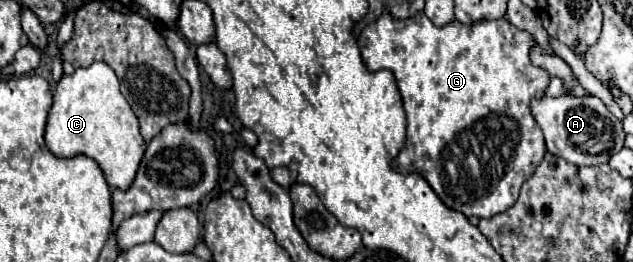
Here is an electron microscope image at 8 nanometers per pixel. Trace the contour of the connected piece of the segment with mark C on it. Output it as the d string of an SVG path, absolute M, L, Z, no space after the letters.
M106 62L76 68L72 76L64 76L56 84L54 104L44 128L44 142L54 156L90 156L102 168L108 186L120 190L132 186L146 150L138 118L122 96L120 82Z

